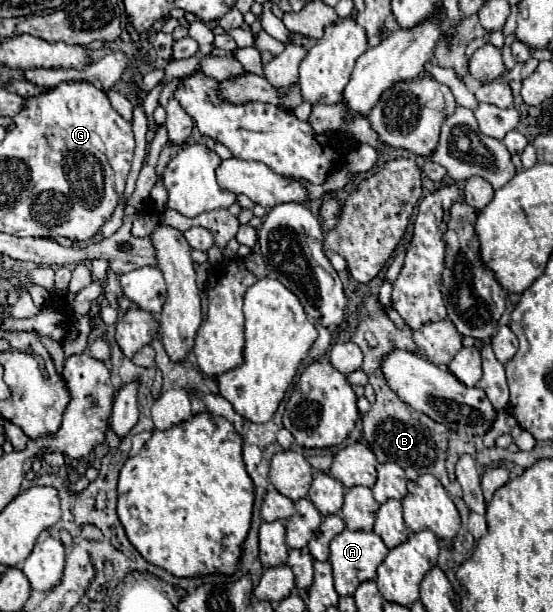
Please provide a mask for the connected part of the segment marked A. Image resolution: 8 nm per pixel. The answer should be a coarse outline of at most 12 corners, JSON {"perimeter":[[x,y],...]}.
{"perimeter":[[344,529],[330,543],[338,595],[376,579],[388,547]]}

